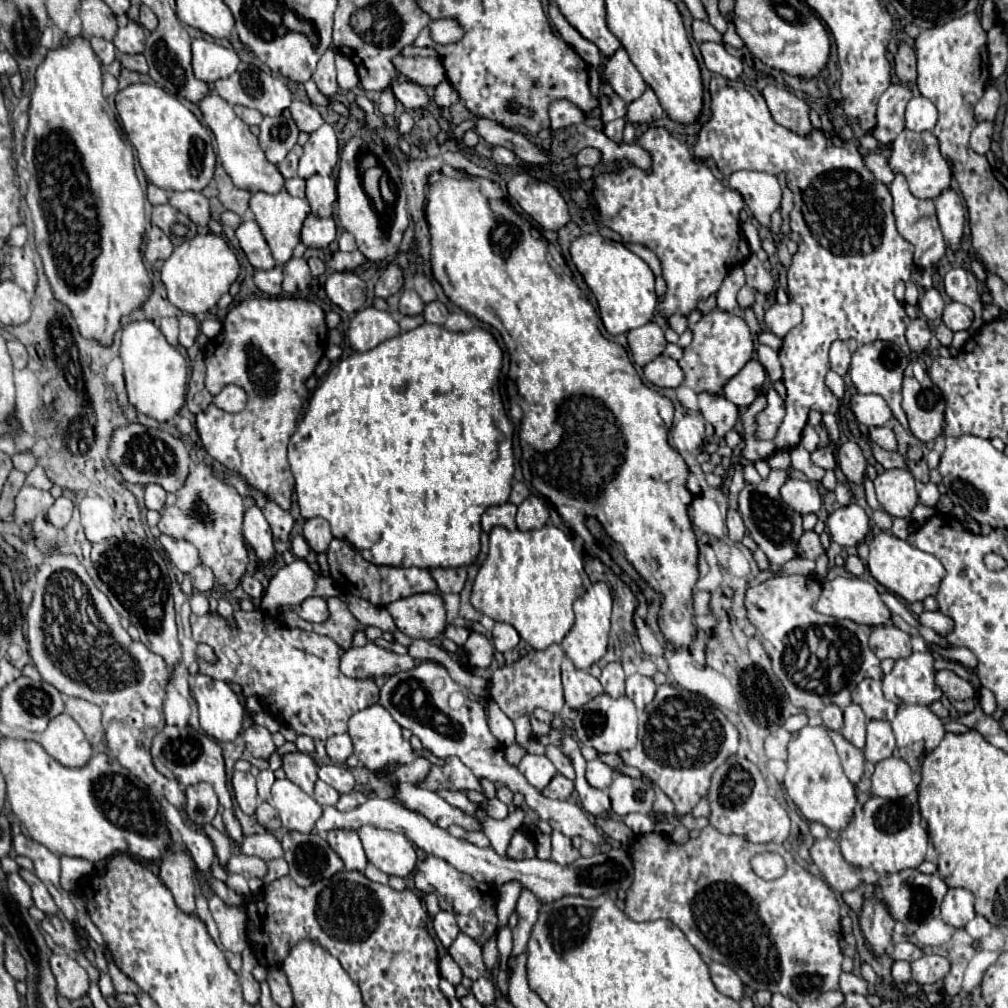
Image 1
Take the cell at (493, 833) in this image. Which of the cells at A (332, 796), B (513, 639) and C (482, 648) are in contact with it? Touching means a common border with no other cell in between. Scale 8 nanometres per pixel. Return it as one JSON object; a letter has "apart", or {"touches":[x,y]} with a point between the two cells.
{"A":"apart","B":"apart","C":"apart"}

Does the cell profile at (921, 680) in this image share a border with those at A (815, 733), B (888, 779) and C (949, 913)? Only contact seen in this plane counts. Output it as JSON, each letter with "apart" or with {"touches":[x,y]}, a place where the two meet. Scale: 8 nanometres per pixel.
{"A":"apart","B":"apart","C":"apart"}

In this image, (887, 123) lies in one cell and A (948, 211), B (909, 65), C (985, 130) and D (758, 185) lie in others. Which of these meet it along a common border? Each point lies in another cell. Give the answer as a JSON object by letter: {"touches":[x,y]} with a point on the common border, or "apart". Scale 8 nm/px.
{"A":"apart","B":{"touches":[907,83]},"C":"apart","D":"apart"}

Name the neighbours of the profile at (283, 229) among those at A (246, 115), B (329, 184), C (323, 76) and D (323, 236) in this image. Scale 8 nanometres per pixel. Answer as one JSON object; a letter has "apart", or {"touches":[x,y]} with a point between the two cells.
{"A":"apart","B":{"touches":[309,204]},"C":"apart","D":{"touches":[301,228]}}

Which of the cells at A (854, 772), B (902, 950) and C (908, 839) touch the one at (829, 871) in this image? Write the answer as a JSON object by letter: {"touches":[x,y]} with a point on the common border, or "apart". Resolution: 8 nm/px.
{"A":"apart","B":"apart","C":{"touches":[847,860]}}

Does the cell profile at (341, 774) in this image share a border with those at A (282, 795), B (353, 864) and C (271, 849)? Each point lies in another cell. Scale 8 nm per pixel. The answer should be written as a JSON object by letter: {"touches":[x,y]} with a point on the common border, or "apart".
{"A":"apart","B":"apart","C":"apart"}

